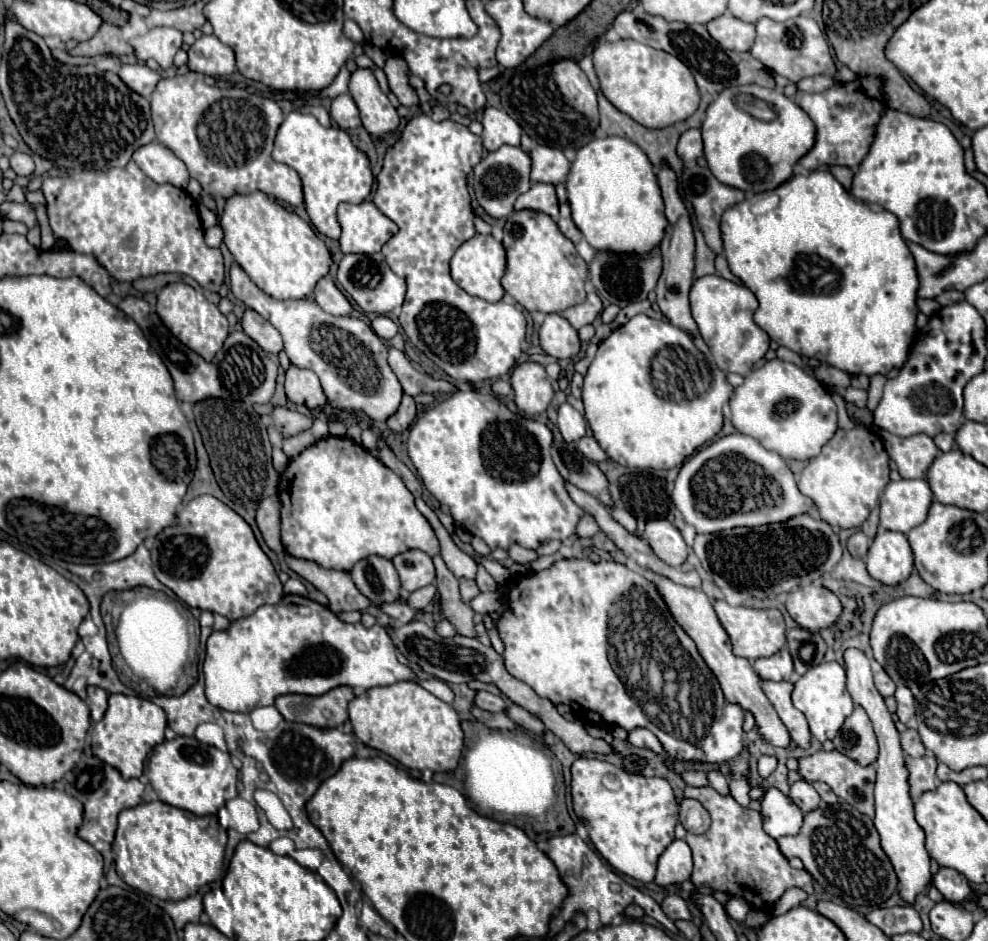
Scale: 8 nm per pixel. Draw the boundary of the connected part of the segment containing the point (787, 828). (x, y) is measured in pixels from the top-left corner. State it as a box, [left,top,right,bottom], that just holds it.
[761,787,803,839]

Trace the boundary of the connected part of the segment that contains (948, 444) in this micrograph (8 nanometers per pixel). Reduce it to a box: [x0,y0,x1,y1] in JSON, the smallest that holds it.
[933,433,955,451]

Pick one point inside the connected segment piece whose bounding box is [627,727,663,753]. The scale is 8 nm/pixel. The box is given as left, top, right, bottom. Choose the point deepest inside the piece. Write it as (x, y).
(640, 737)

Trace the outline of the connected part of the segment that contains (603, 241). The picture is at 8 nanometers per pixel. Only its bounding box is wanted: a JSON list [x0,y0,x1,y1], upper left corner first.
[567,137,667,253]

